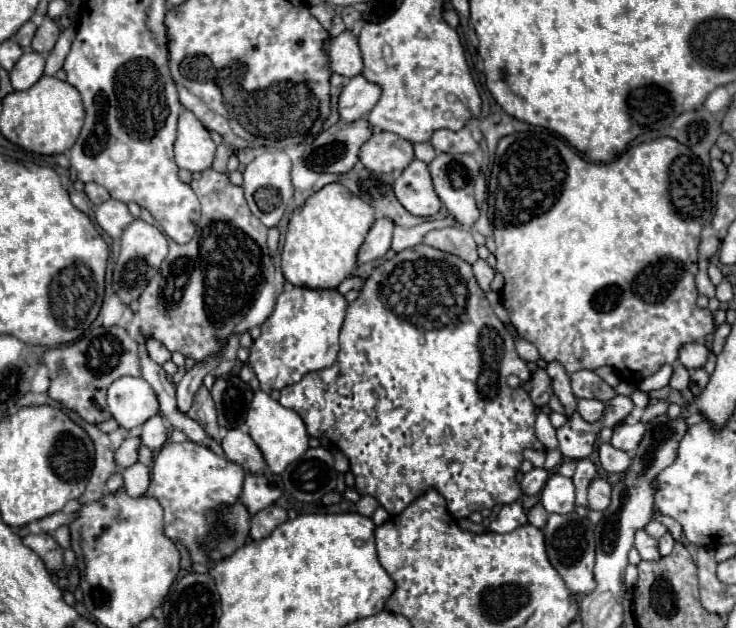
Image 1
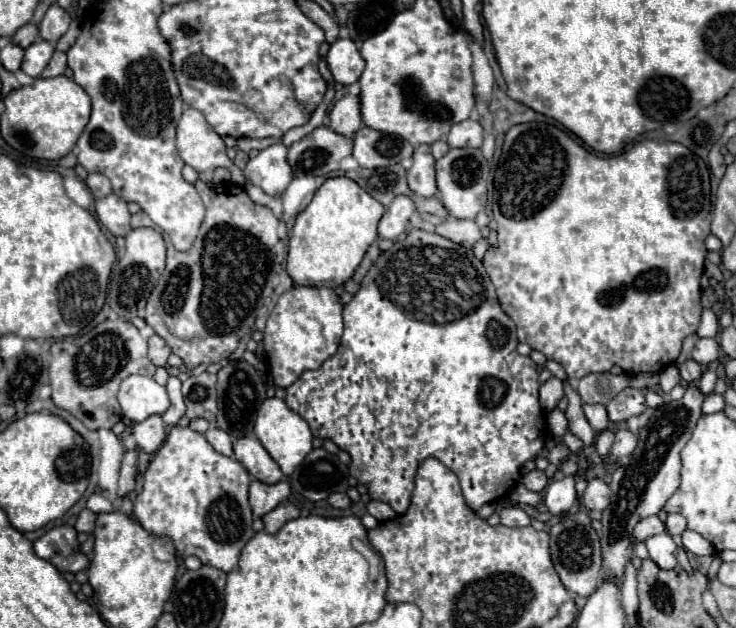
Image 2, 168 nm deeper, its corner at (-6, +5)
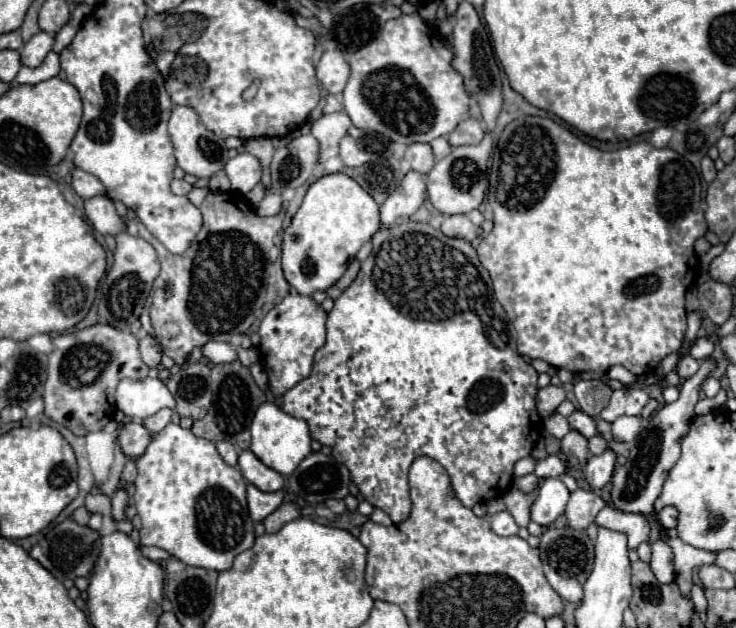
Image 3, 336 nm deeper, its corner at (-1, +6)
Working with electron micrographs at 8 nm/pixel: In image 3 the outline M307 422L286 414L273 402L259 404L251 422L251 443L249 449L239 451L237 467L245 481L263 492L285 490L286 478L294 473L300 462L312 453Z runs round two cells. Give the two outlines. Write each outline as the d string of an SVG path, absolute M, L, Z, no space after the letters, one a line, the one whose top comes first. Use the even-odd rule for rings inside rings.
M273 402L259 404L251 422L251 443L249 449L254 452L257 458L268 468L276 470L282 477L290 477L300 462L312 453L310 436L307 422L286 414L282 408Z
M241 450L238 453L237 467L247 483L253 484L263 492L285 490L286 478L276 470L268 468L252 450Z

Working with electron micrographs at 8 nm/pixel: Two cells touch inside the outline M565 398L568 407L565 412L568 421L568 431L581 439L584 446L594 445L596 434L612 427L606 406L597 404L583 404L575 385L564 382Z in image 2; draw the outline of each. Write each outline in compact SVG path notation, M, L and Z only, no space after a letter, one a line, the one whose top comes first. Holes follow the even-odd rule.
M569 381L564 382L565 398L568 399L568 407L565 412L568 421L568 431L581 439L584 446L594 445L596 432L592 429L589 420L583 413L583 401L577 393L575 385Z
M599 403L584 404L583 413L585 418L589 420L589 423L596 434L612 427L612 423L608 418L606 406L600 405Z

